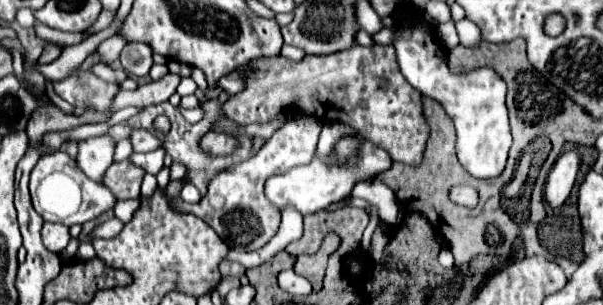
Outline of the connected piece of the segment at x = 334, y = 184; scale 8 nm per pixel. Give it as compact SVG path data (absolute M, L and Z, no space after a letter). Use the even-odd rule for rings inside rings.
M327 121L319 135L319 143L317 143L313 161L309 165L289 169L287 173L275 175L273 179L269 179L269 183L265 183L265 195L269 195L269 201L275 203L279 209L283 209L285 205L293 205L301 211L301 215L309 215L309 213L325 209L327 205L331 205L335 201L349 197L357 183L375 179L381 171L387 171L391 167L391 163L393 163L393 159L389 157L387 151L383 151L375 143L363 139L351 125L341 123L341 121ZM343 137L353 137L361 143L359 151L353 157L349 157L347 161L335 159L335 145Z

